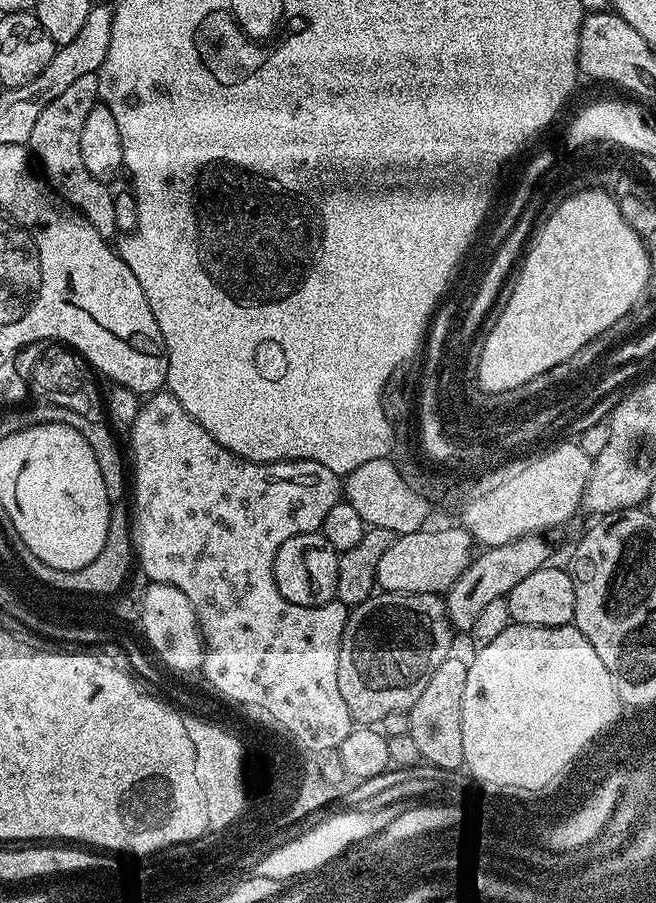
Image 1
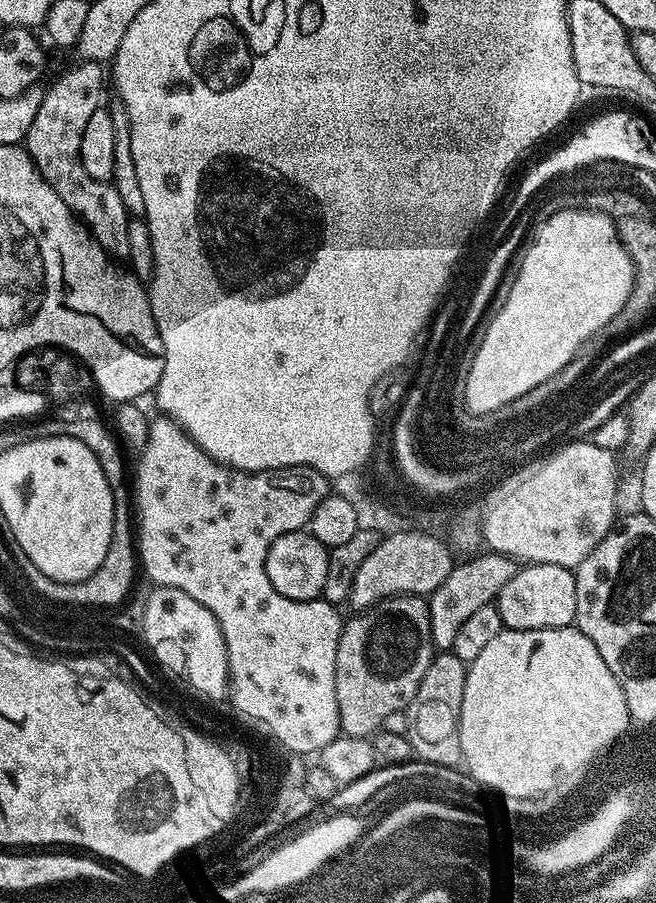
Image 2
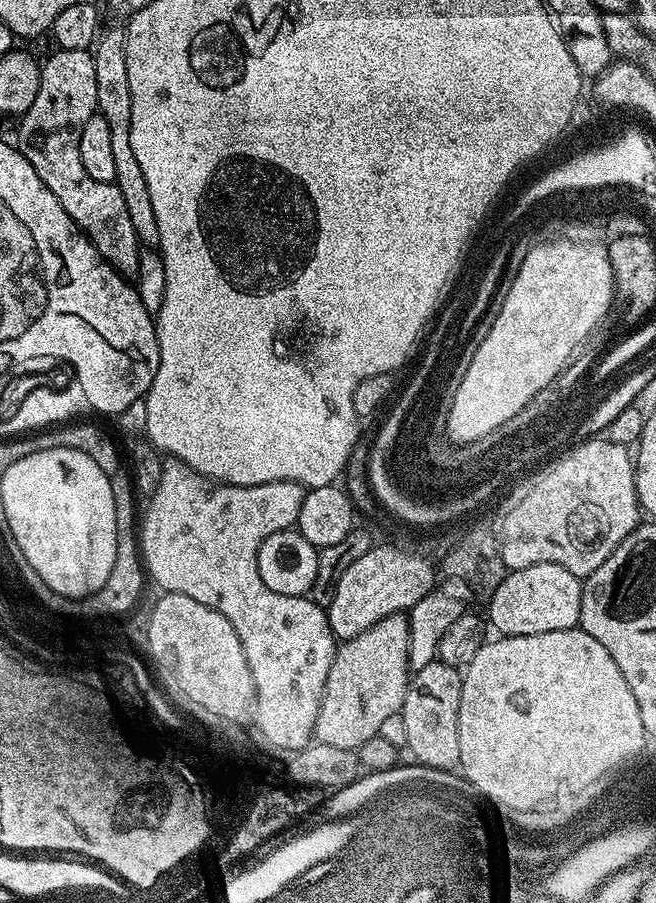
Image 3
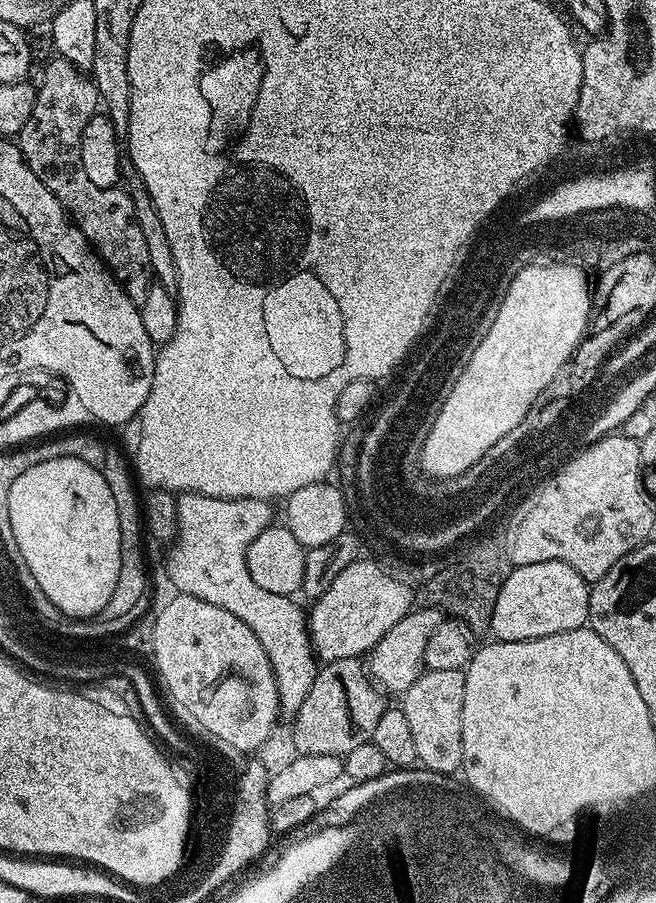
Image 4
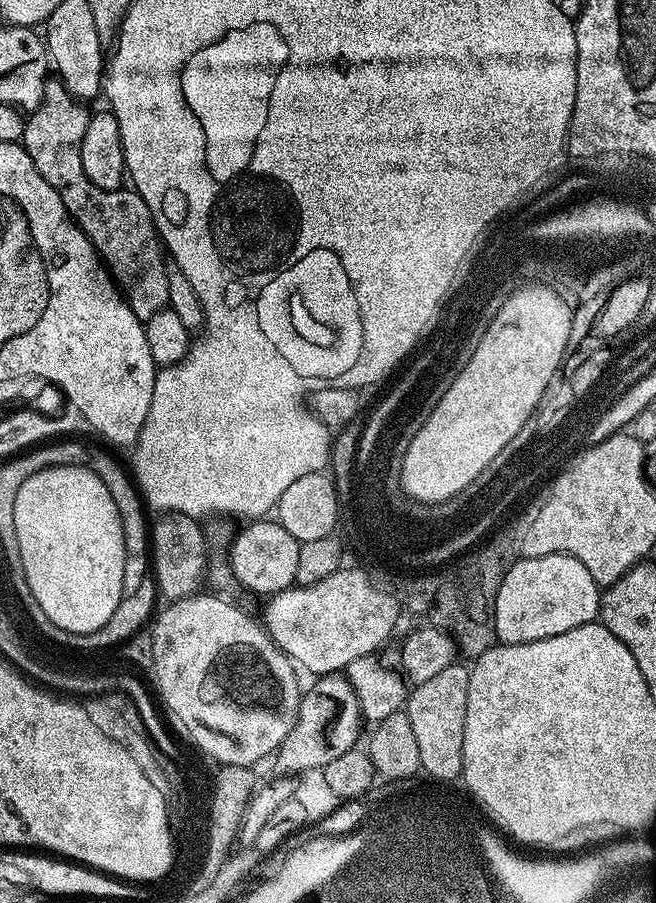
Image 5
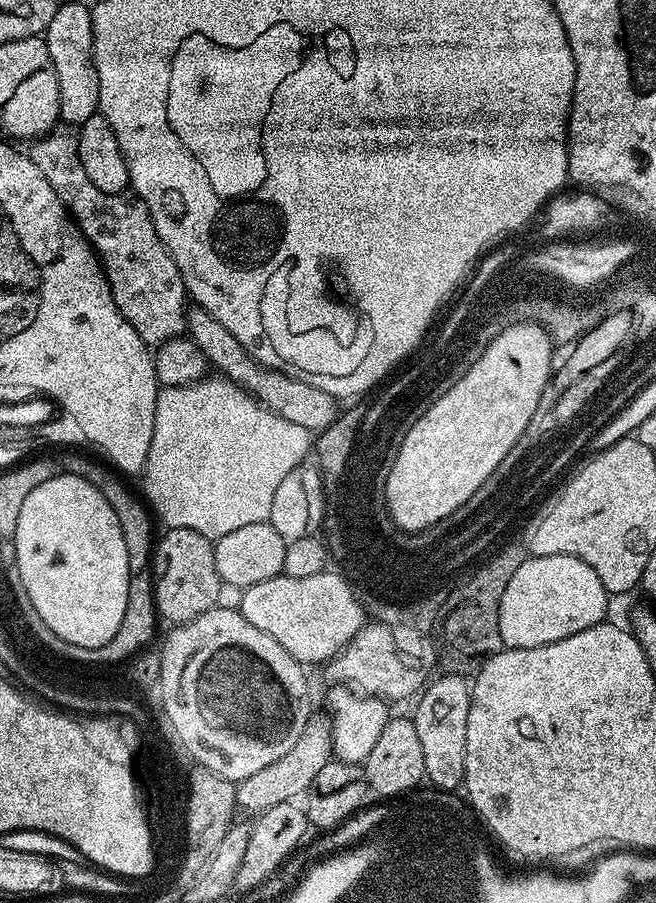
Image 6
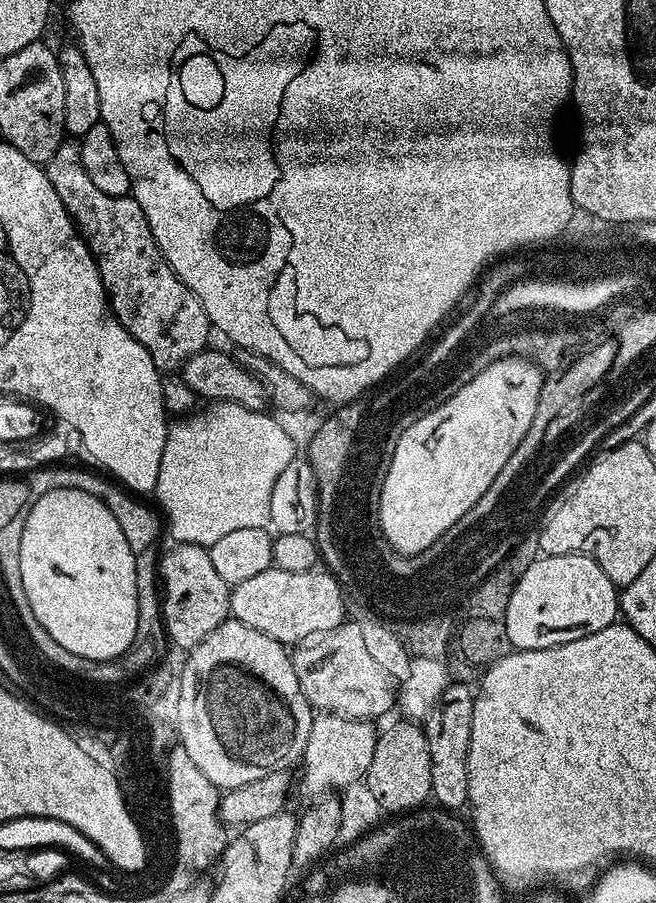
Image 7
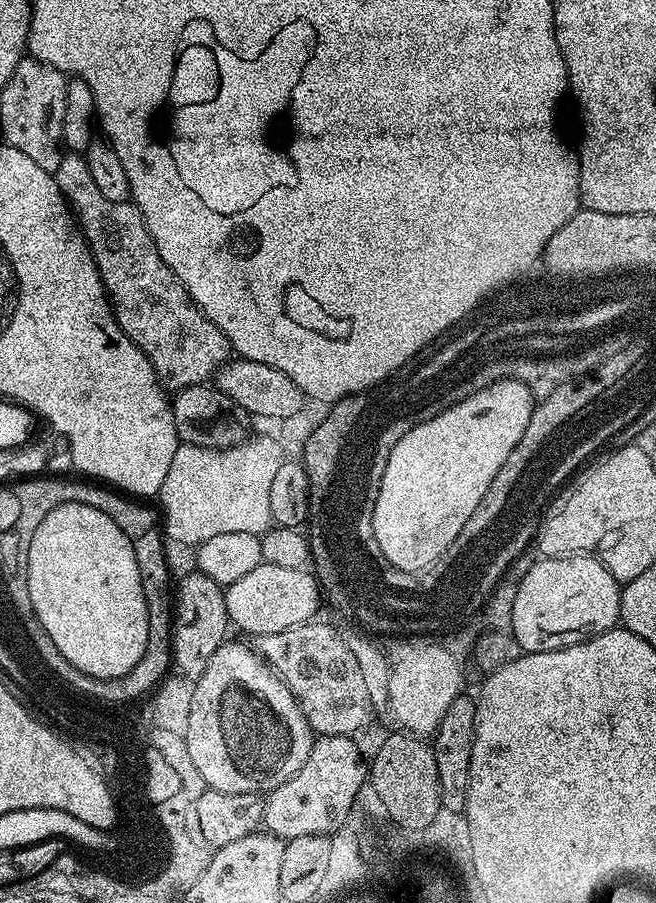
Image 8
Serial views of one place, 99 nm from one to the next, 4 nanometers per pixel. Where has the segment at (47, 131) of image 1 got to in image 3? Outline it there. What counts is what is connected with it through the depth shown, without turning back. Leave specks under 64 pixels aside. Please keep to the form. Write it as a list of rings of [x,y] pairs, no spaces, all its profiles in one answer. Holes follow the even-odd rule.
[[[65,48],[53,51],[53,56],[46,59],[40,66],[40,81],[38,82],[38,94],[30,110],[26,110],[24,116],[19,117],[20,129],[16,132],[15,147],[34,166],[34,174],[42,178],[46,190],[62,202],[62,210],[70,214],[70,218],[80,227],[88,241],[95,246],[98,254],[107,264],[125,278],[134,278],[138,274],[142,245],[138,234],[134,234],[134,226],[130,223],[130,213],[126,211],[126,202],[122,199],[122,190],[118,190],[115,182],[94,182],[86,170],[82,170],[82,162],[78,158],[78,141],[82,138],[82,126],[90,122],[92,116],[97,115],[96,103],[98,102],[98,85],[94,79],[94,58],[89,49],[66,50]]]

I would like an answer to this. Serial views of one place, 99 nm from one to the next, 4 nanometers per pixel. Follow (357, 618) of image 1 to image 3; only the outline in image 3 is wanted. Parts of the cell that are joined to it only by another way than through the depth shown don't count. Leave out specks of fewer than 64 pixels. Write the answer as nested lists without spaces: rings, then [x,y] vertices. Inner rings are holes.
[[[395,612],[337,647],[330,674],[326,674],[326,690],[316,719],[315,743],[359,750],[362,742],[380,734],[382,721],[404,705],[410,679],[409,642],[407,615]]]

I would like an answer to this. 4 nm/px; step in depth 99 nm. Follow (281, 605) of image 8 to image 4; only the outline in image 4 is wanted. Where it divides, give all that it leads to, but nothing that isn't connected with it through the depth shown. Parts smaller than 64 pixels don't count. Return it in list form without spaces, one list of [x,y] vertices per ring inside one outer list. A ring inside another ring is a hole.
[[[357,558],[311,605],[307,613],[312,651],[321,661],[360,658],[414,607],[411,587],[389,574],[376,560]]]

